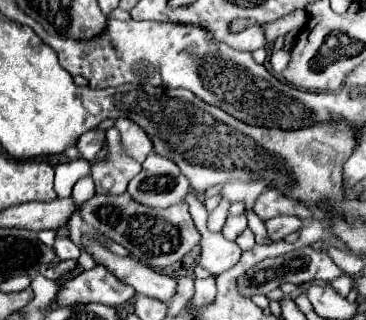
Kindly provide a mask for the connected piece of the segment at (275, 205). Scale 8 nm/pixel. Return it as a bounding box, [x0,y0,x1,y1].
[252,189,312,220]

